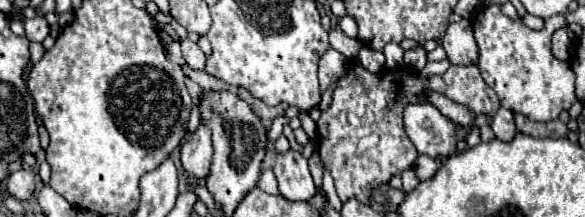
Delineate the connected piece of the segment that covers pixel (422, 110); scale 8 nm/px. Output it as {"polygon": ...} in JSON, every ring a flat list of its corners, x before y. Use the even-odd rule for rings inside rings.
{"polygon":[[429,102,409,104,409,108,405,108,405,132,419,154,435,160,457,154,457,124]]}

